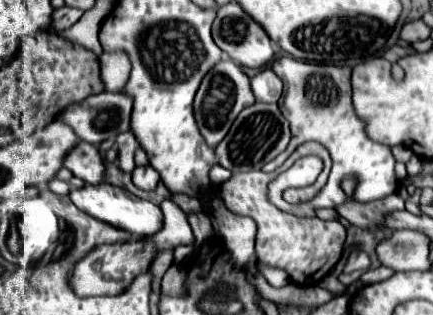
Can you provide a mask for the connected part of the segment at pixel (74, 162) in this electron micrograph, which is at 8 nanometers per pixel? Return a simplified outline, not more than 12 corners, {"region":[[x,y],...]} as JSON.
{"region":[[79,142],[65,168],[87,184],[105,182],[97,146]]}

